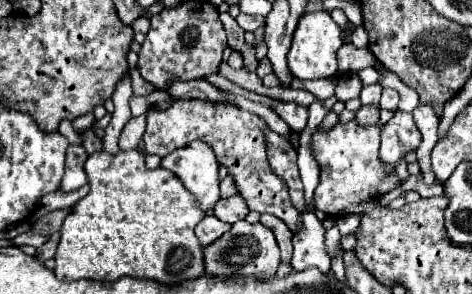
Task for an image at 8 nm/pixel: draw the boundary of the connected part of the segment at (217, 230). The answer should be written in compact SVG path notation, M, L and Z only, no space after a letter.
M204 216L204 220L198 222L198 226L196 226L196 238L200 240L202 246L208 246L214 240L218 240L222 234L226 234L228 230L230 230L230 224L220 222L214 216Z

